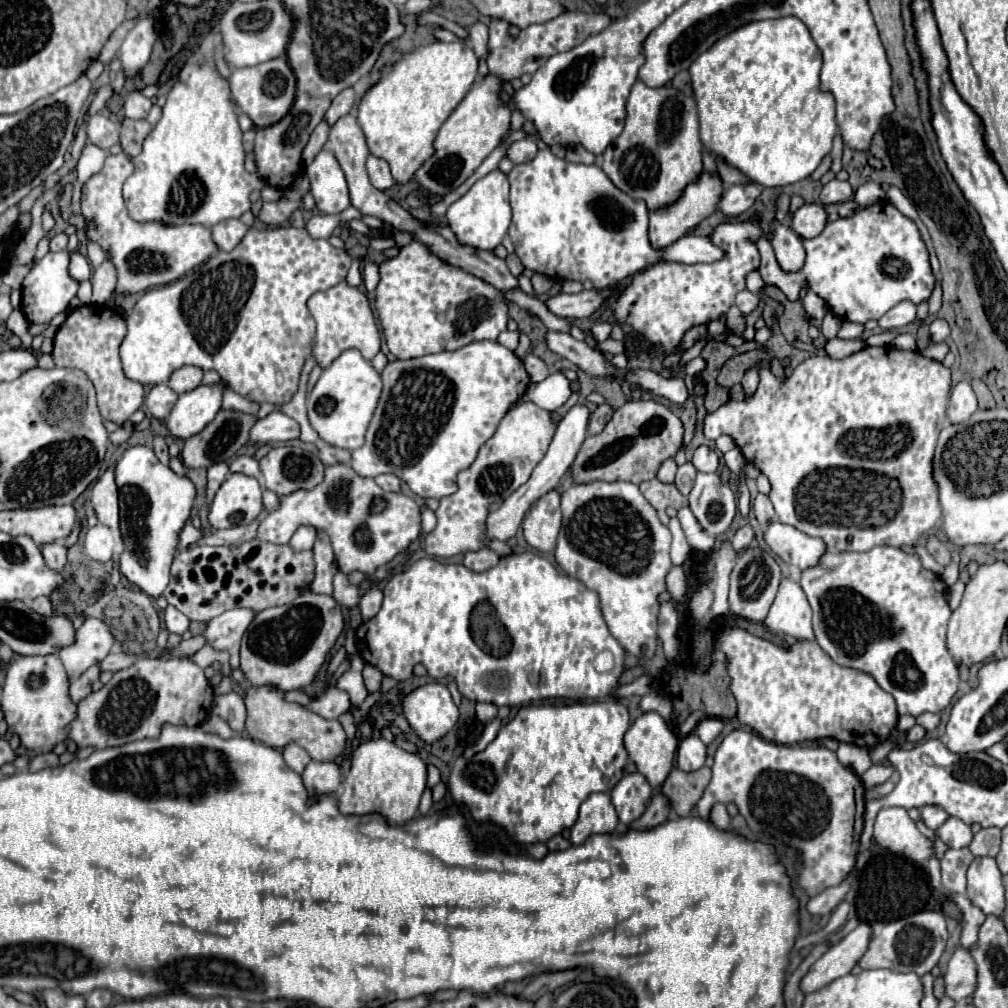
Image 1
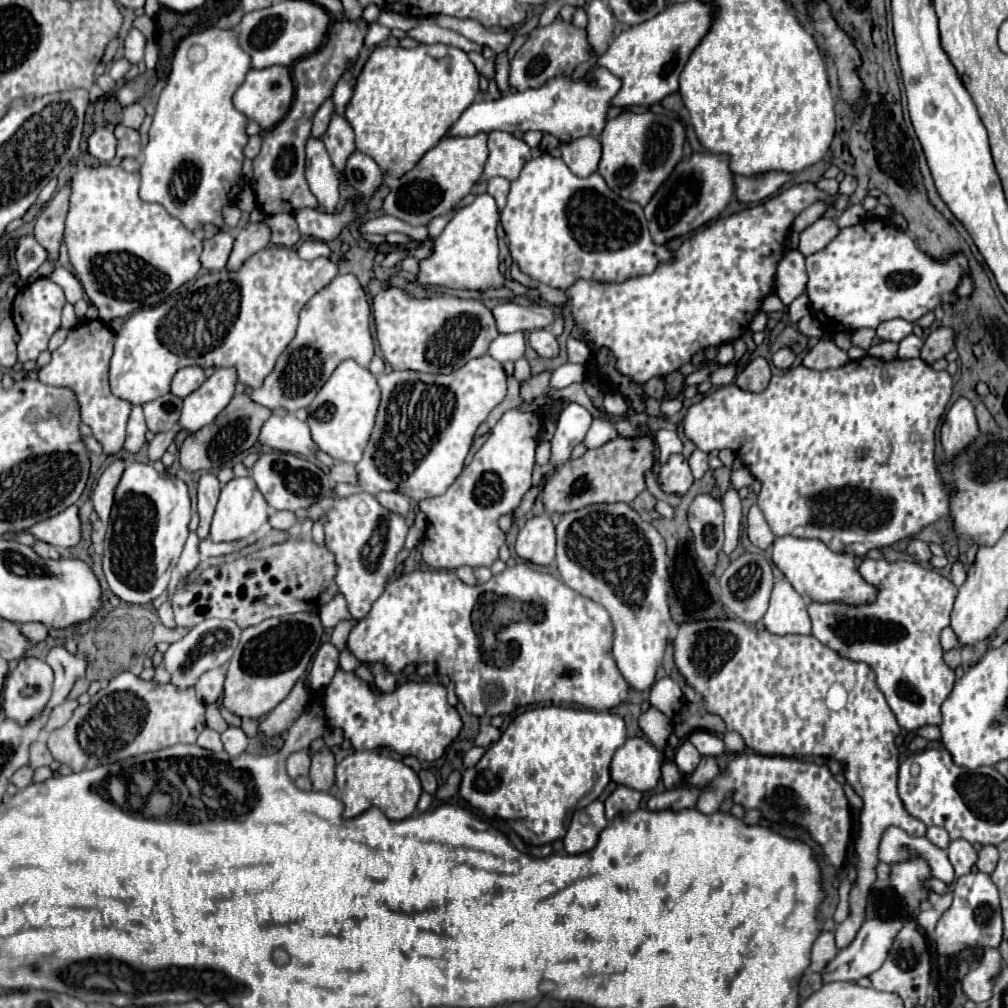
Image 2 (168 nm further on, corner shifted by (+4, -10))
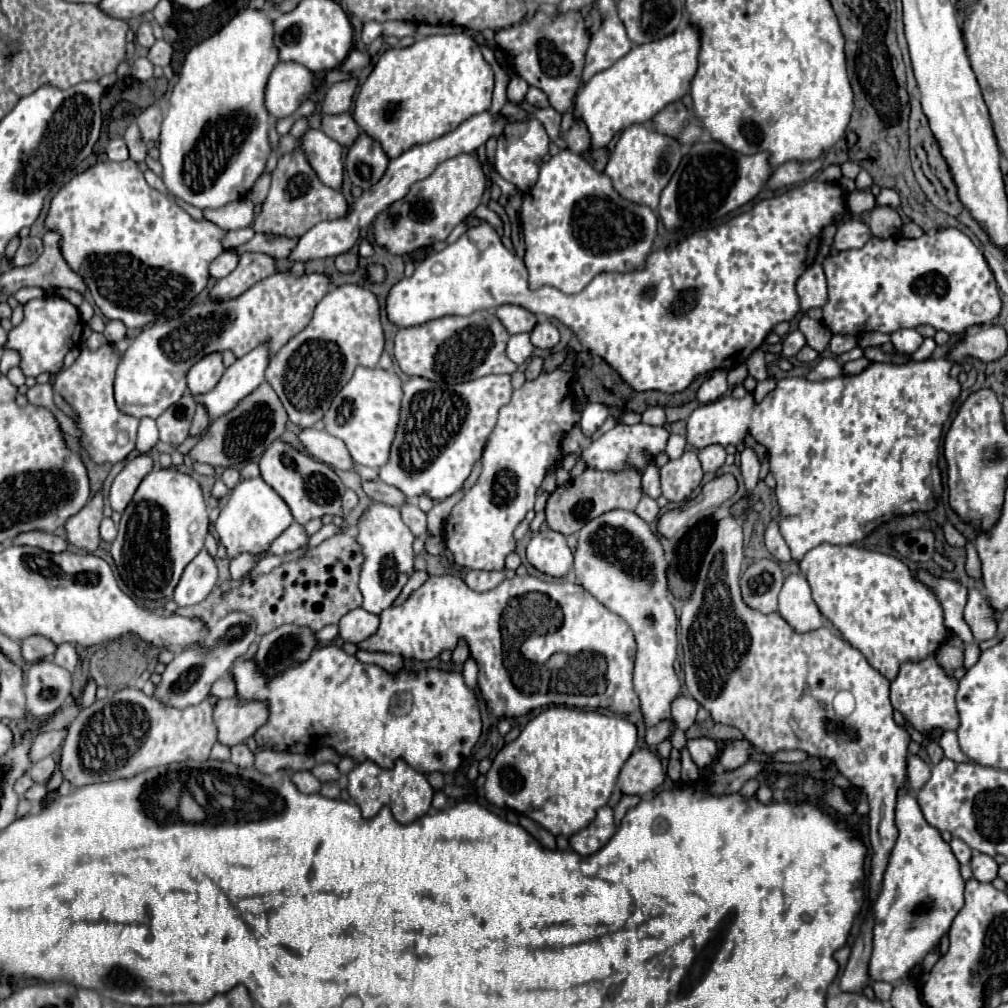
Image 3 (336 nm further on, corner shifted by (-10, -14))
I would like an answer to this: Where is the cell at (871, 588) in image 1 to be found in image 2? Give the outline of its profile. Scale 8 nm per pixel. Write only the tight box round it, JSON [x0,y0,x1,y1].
[809,558,957,730]

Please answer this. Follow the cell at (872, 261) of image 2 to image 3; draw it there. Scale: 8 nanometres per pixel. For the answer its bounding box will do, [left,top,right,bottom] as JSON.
[823,228,1001,336]

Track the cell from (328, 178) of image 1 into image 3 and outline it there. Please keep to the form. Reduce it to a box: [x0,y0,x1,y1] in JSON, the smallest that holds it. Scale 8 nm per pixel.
[305,130,343,190]

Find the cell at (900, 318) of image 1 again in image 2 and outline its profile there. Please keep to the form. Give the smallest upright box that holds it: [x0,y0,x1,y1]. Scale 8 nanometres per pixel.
[877,318,913,342]

